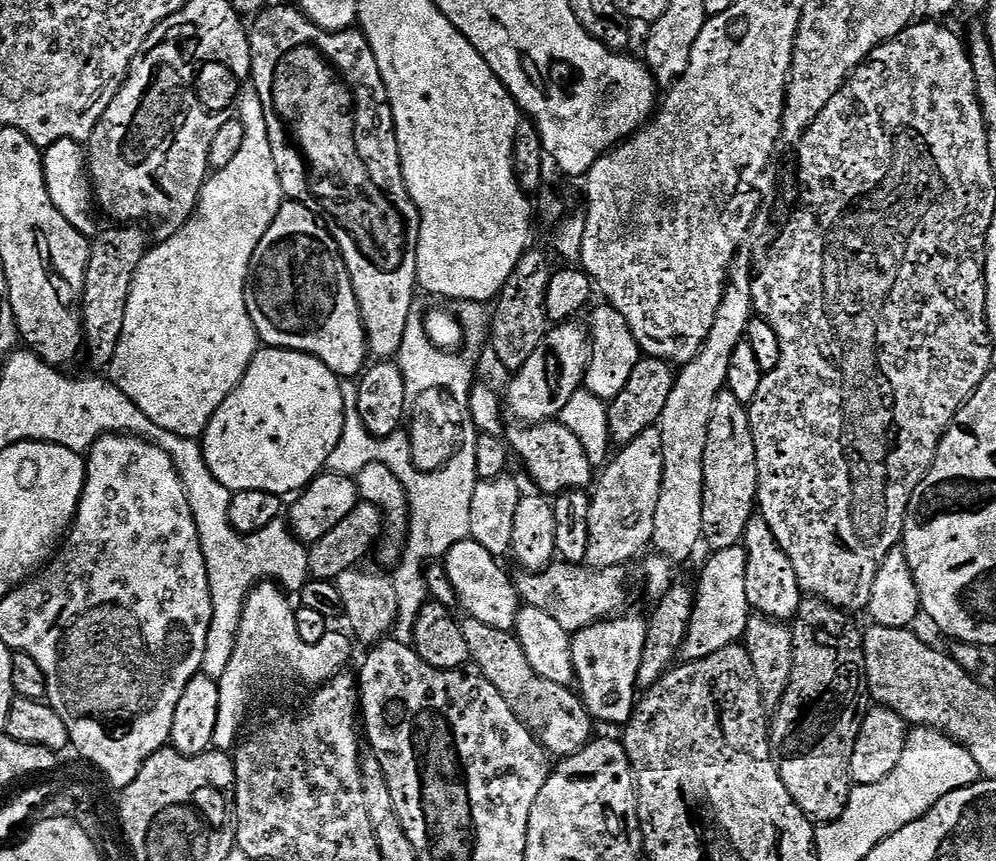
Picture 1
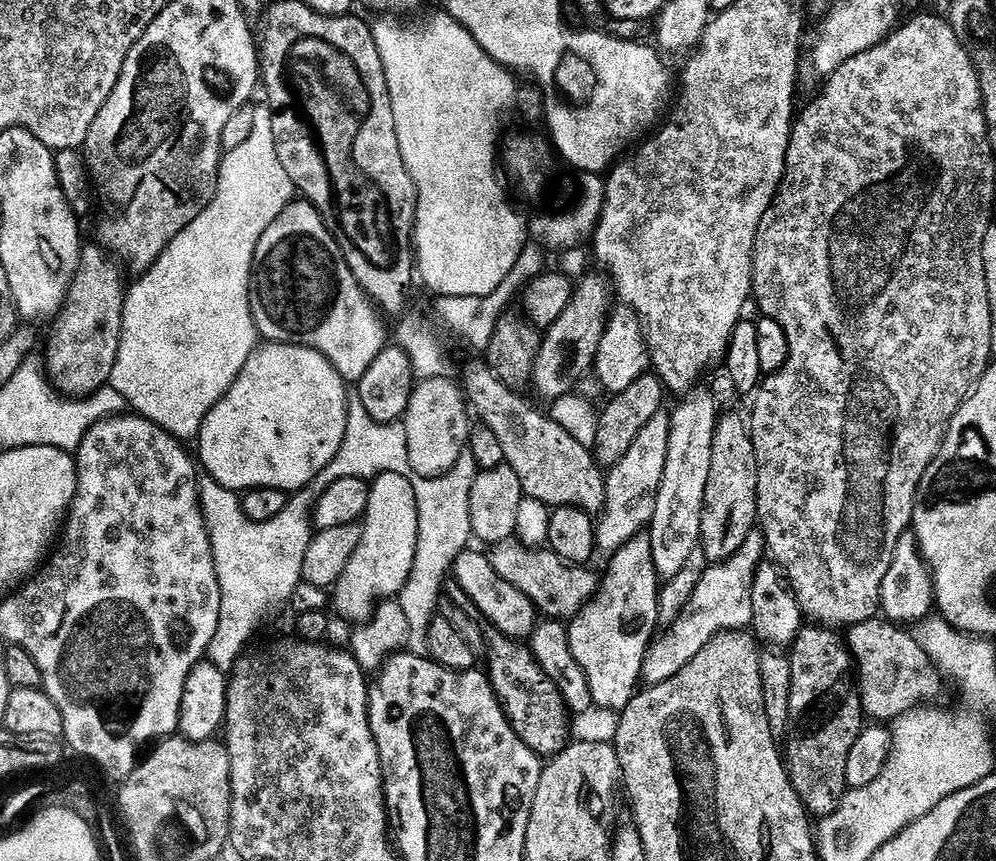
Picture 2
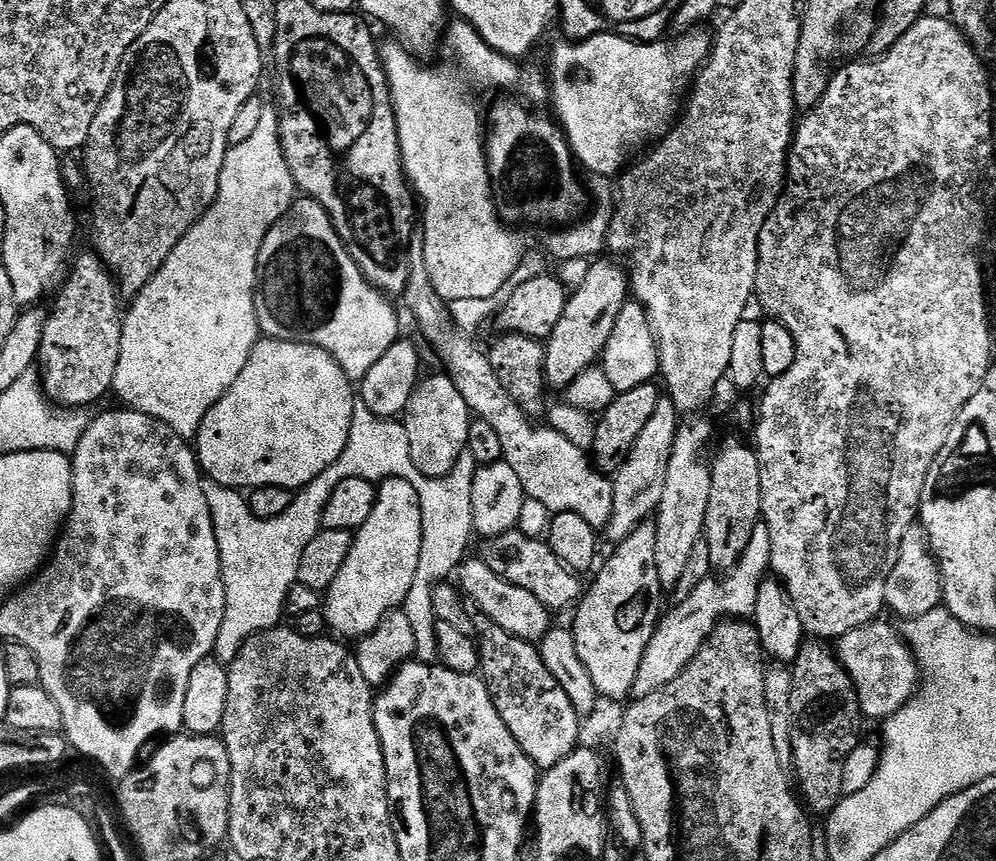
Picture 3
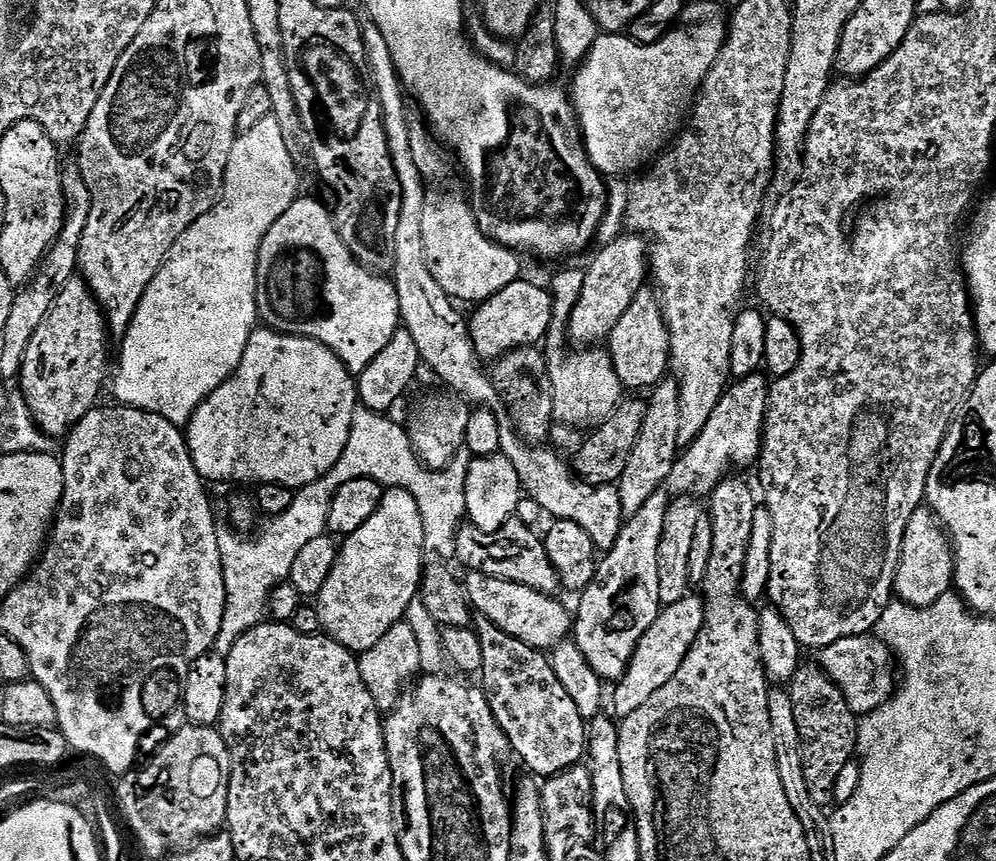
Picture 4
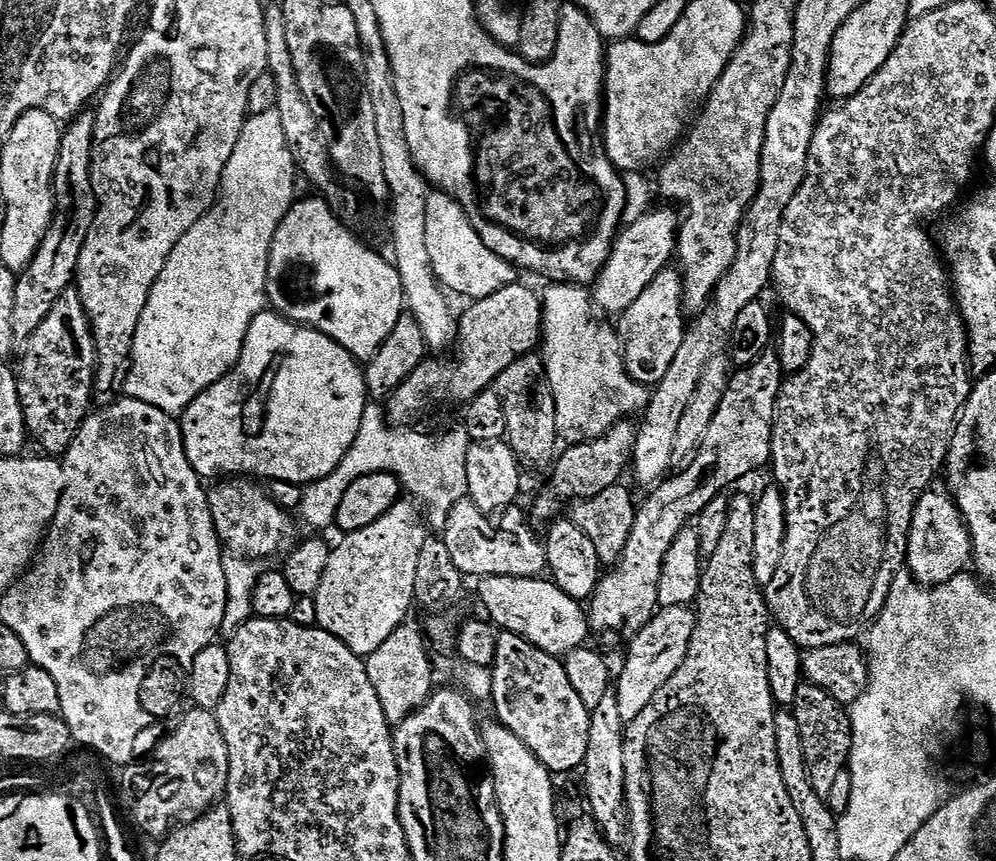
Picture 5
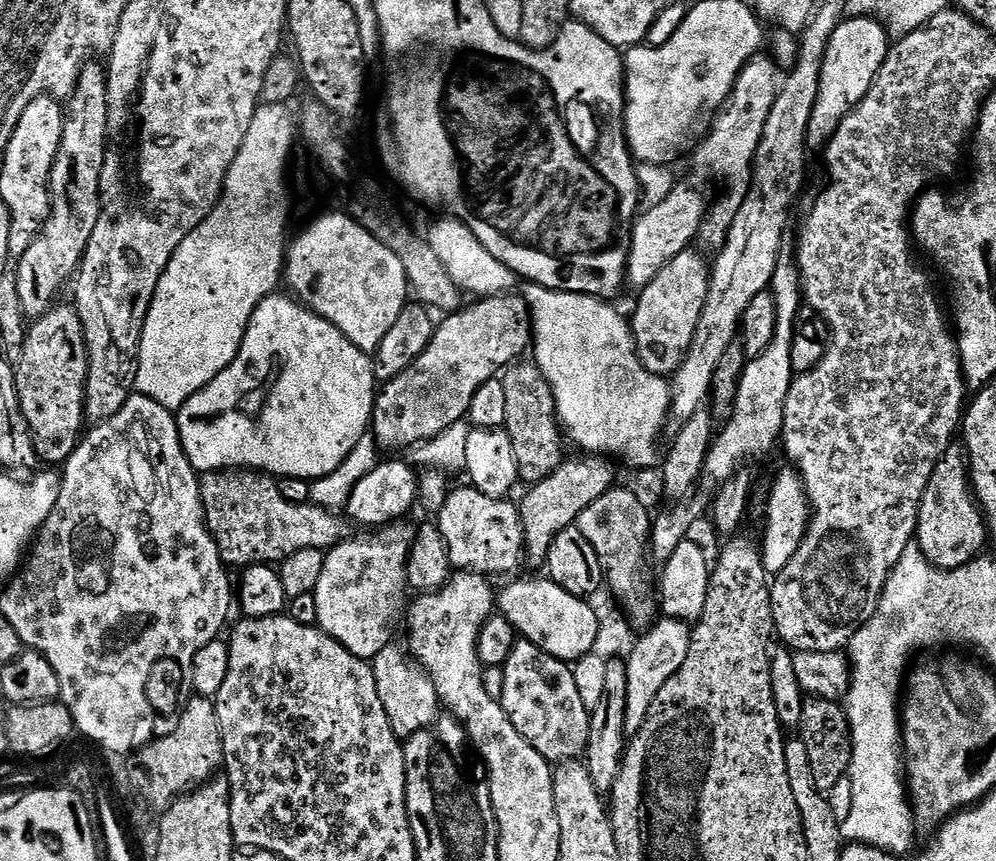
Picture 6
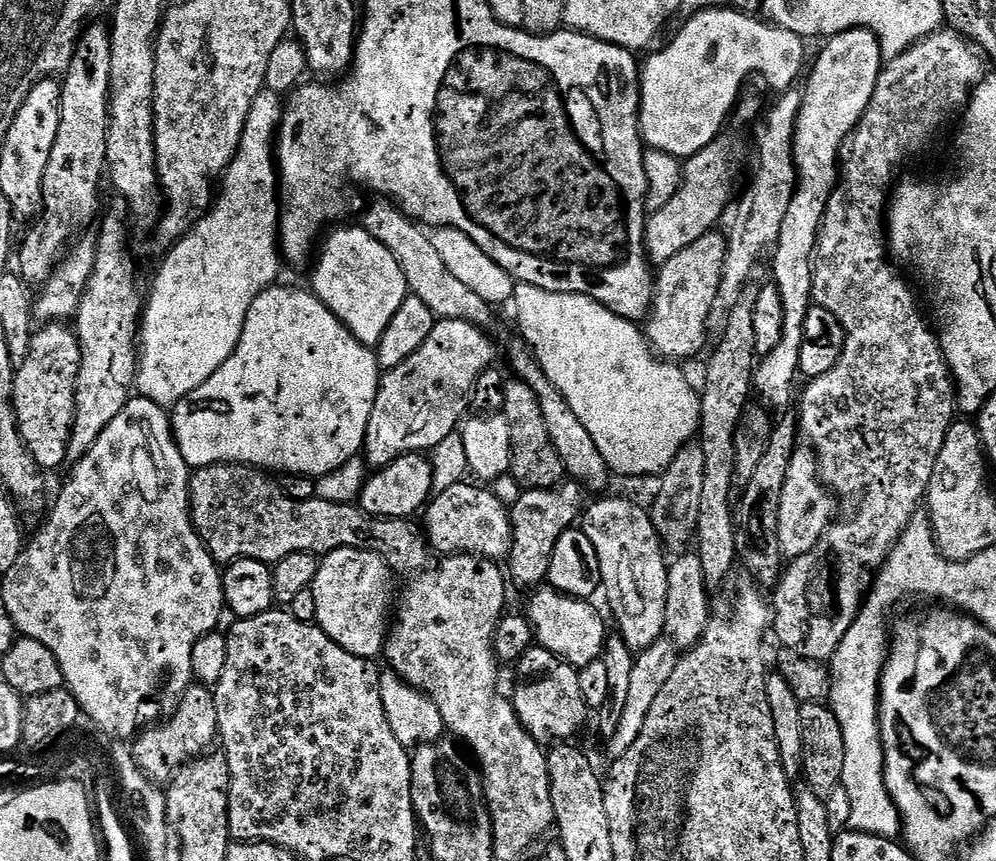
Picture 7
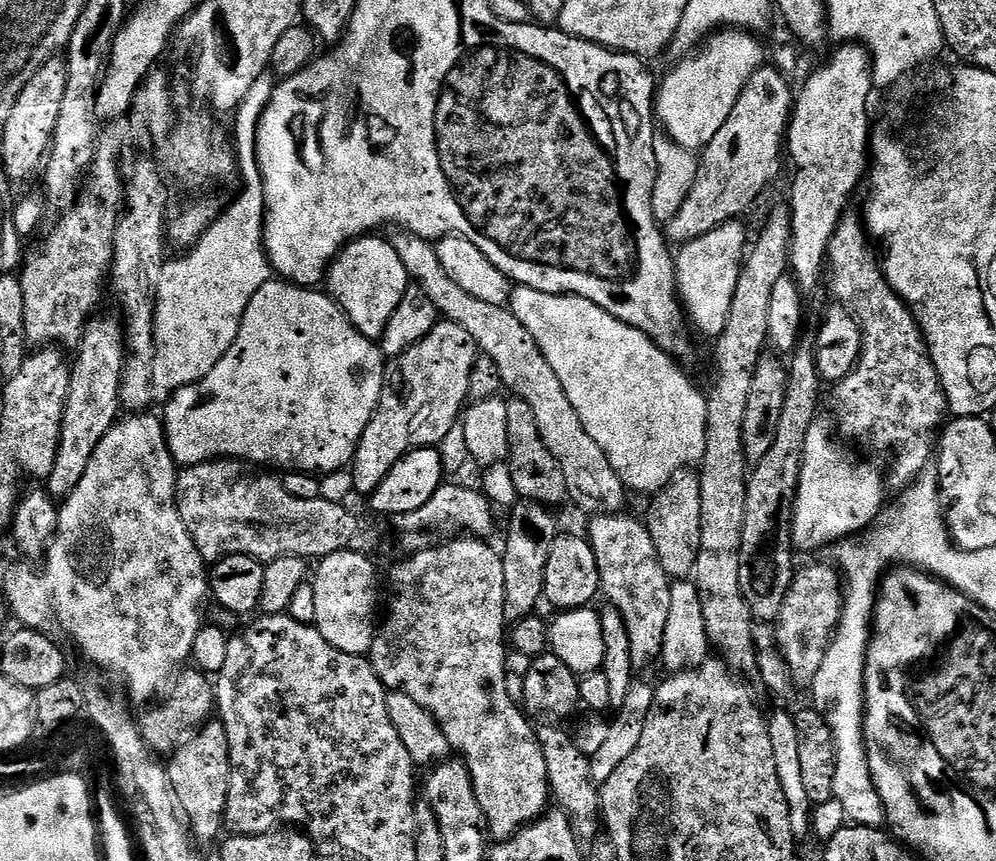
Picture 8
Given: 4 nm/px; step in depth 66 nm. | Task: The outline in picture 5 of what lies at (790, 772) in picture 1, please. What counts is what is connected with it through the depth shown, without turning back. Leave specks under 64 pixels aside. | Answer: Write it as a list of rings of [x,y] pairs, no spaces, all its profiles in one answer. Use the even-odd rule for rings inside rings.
[[[801,682],[794,705],[798,730],[802,730],[802,750],[806,750],[806,766],[814,794],[828,797],[837,775],[849,767],[852,744],[852,718],[849,709],[839,704],[826,690]]]

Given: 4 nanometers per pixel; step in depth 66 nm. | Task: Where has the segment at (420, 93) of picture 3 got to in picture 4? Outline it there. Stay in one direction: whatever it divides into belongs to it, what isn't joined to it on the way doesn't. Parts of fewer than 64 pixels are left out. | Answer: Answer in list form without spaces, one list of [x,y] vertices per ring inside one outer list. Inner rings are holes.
[[[420,126],[413,127],[410,146],[414,150],[414,162],[418,162],[418,170],[424,175],[425,181],[431,182],[426,214],[422,222],[422,240],[426,242],[426,258],[430,266],[430,274],[434,274],[434,278],[438,278],[438,286],[442,286],[442,290],[446,290],[446,294],[451,296],[453,301],[479,302],[498,294],[498,290],[510,286],[510,282],[521,279],[519,260],[521,257],[513,249],[506,248],[503,244],[496,244],[480,229],[480,223],[476,220],[476,213],[465,189],[463,192],[462,189],[455,188],[450,181],[440,180],[447,174],[448,164],[444,161],[439,146],[428,137],[427,130]]]

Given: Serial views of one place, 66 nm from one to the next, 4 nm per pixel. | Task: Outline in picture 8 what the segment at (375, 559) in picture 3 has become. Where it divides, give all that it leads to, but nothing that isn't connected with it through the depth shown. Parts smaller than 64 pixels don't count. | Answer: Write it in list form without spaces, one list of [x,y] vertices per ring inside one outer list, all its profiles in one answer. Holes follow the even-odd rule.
[[[352,549],[335,552],[319,561],[320,566],[317,572],[315,569],[312,580],[316,592],[314,626],[335,649],[355,656],[369,655],[373,646],[373,638],[376,635],[378,578],[373,564],[369,560],[371,559],[365,553],[355,552]]]

